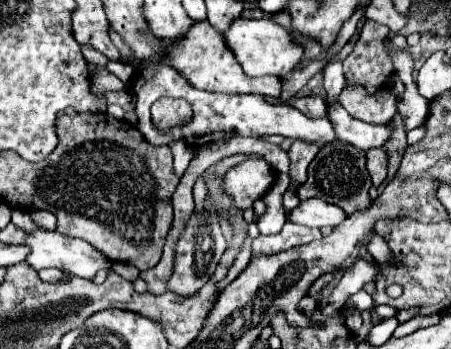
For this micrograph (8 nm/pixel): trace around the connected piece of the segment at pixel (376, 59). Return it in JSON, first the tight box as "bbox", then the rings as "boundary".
{"bbox":[344,19,394,89],"boundary":[[[368,19],[362,27],[360,39],[354,45],[354,51],[344,61],[344,75],[350,83],[360,83],[370,89],[380,89],[390,83],[390,75],[394,73],[392,61],[384,51],[386,25],[380,25]]]}

